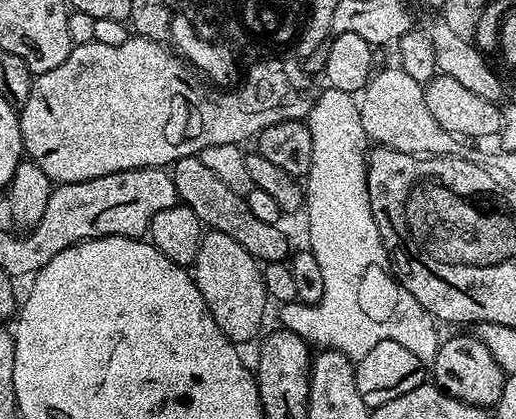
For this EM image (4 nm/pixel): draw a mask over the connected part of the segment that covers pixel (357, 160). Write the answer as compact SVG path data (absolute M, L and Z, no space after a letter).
M324 87L316 95L315 104L311 107L310 114L305 117L305 123L309 134L313 138L313 162L309 166L305 177L305 213L307 212L307 240L309 250L317 258L318 264L321 265L321 275L325 278L325 294L320 298L319 303L310 306L283 306L278 309L279 320L284 329L289 332L295 332L302 340L307 341L308 345L316 346L323 350L340 352L345 354L352 362L357 362L361 358L365 358L365 354L369 354L369 350L373 350L373 346L377 346L377 342L397 342L400 346L405 346L405 350L417 354L417 358L421 358L425 362L434 361L437 350L441 343L441 335L439 336L440 325L435 317L429 315L421 305L417 302L417 298L413 298L413 294L409 294L409 290L405 290L405 286L399 283L395 278L394 271L388 261L387 251L383 245L381 234L377 230L377 222L373 218L373 210L369 206L369 194L367 193L367 158L369 155L369 141L365 130L361 126L361 114L359 113L359 100L354 95L345 90L337 90L336 88Z

